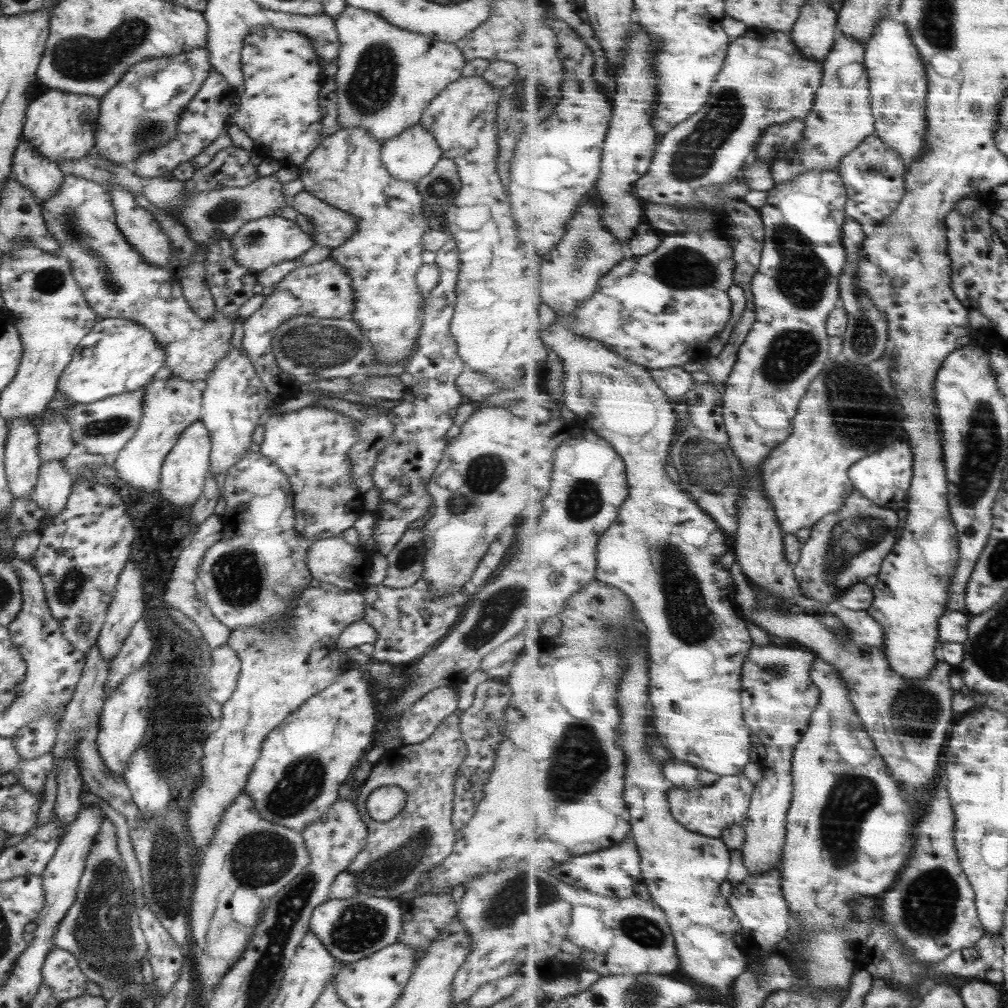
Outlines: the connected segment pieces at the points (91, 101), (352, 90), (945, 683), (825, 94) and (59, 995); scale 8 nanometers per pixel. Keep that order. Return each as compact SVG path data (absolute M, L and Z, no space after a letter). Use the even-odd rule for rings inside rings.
M44 89L29 102L23 124L23 139L52 162L78 160L95 146L95 130L101 98Z
M346 5L335 19L340 41L337 58L336 100L339 123L343 128L359 126L371 132L381 143L418 123L424 109L447 84L461 77L462 67L468 62L455 43L445 43L431 35L422 35L396 27L375 12Z
M807 592L803 597L802 606L814 609L816 614L801 612L774 615L770 611L756 610L753 612L753 621L769 634L806 644L808 648L815 649L820 660L839 668L850 686L851 702L855 704L867 731L875 740L877 750L889 764L896 780L905 782L913 793L926 792L928 786L934 788L940 778L942 756L956 715L952 686L954 665L941 658L930 676L914 683L891 666L886 652L885 630L867 610L837 608L838 615L843 624L847 624L851 636L851 641L845 643L845 640L822 620L822 613L834 611L836 608L826 602L809 598Z
M844 34L838 37L825 62L826 75L815 108L807 118L804 140L786 158L778 159L773 164L773 176L777 184L790 182L815 168L839 168L848 153L854 152L869 136L875 134L877 118L873 111L871 77L866 67L868 42Z
M56 946L46 955L42 978L51 988L54 998L60 1002L86 992L88 978L81 971L75 956Z

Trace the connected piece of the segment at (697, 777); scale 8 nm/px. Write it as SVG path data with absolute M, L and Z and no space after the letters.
M679 760L666 764L665 775L675 786L689 786L690 788L702 788L703 786L714 784L722 777L717 772Z

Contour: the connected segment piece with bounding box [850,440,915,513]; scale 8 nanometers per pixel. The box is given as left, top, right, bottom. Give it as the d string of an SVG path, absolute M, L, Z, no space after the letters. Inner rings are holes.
M900 440L876 454L867 456L851 468L850 475L855 488L882 507L888 508L888 504L882 504L882 500L880 500L880 494L882 494L882 490L886 486L888 488L898 488L902 492L905 492L904 500L907 501L904 502L904 506L907 507L903 509L903 513L906 513L909 506L913 480L915 478L915 451L912 448L911 441Z

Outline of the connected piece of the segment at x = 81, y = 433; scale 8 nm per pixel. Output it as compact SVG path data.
M142 387L141 389L132 392L115 394L114 396L109 396L91 403L76 403L70 405L65 410L65 419L69 426L71 426L72 440L75 444L83 444L86 446L86 450L90 454L102 454L109 459L114 458L138 430L143 413L144 393L145 387Z

